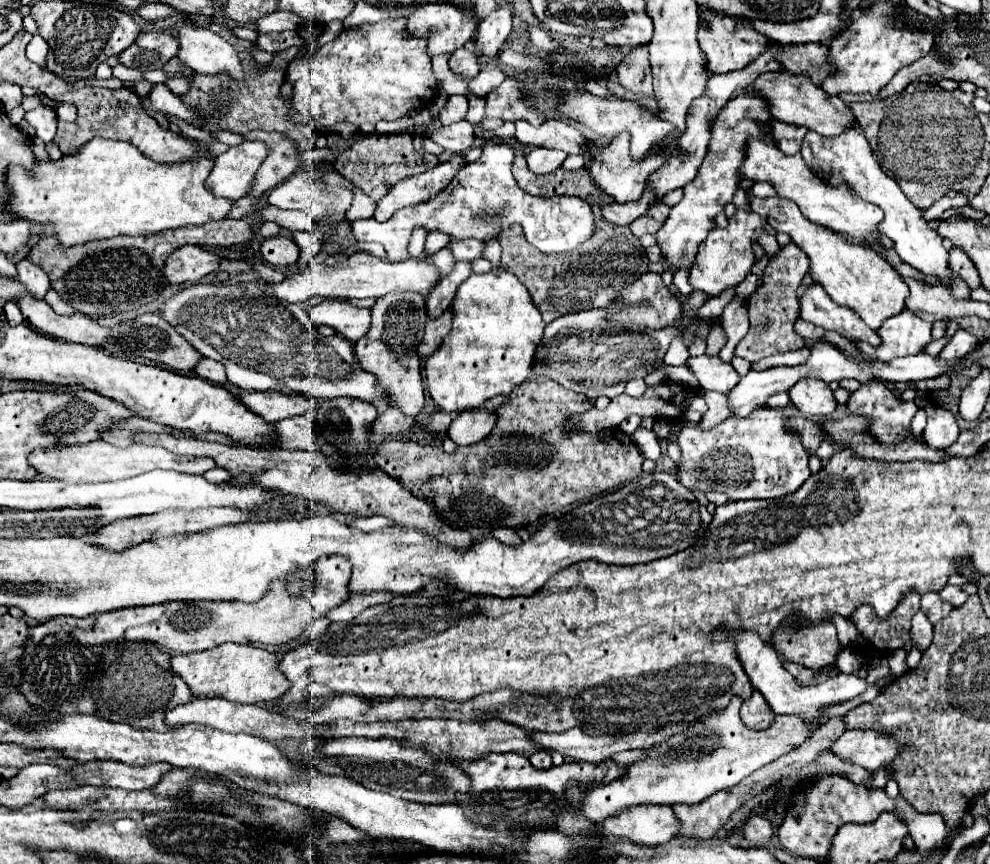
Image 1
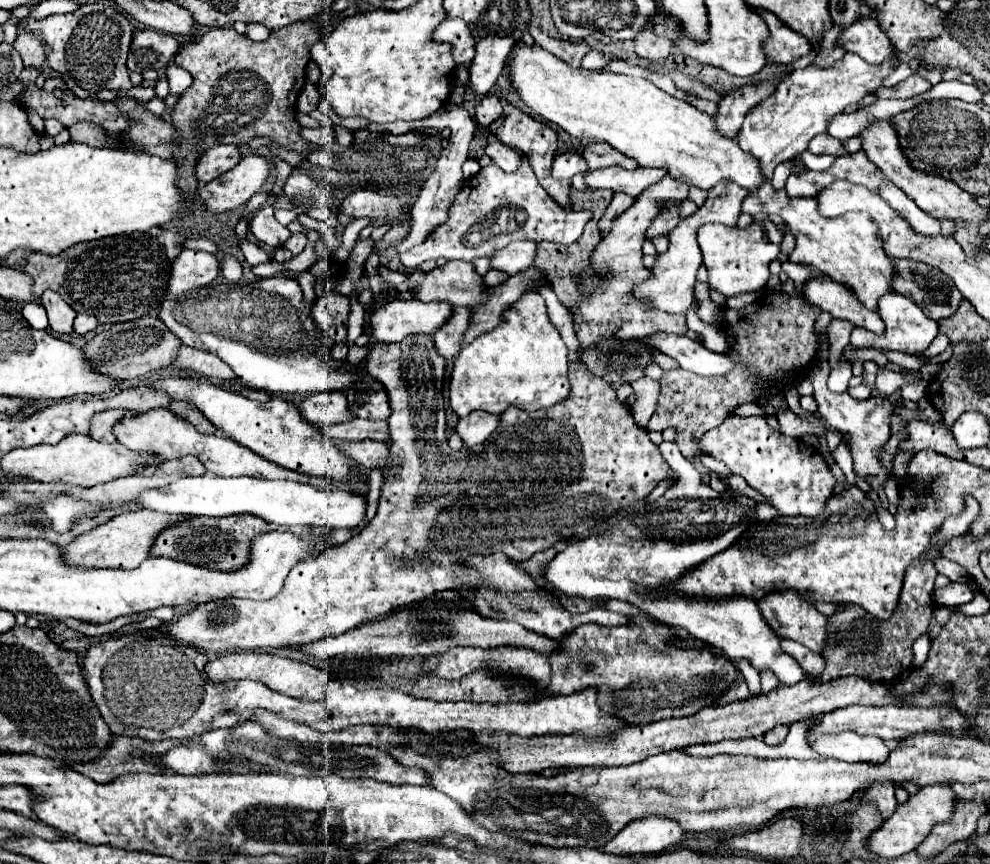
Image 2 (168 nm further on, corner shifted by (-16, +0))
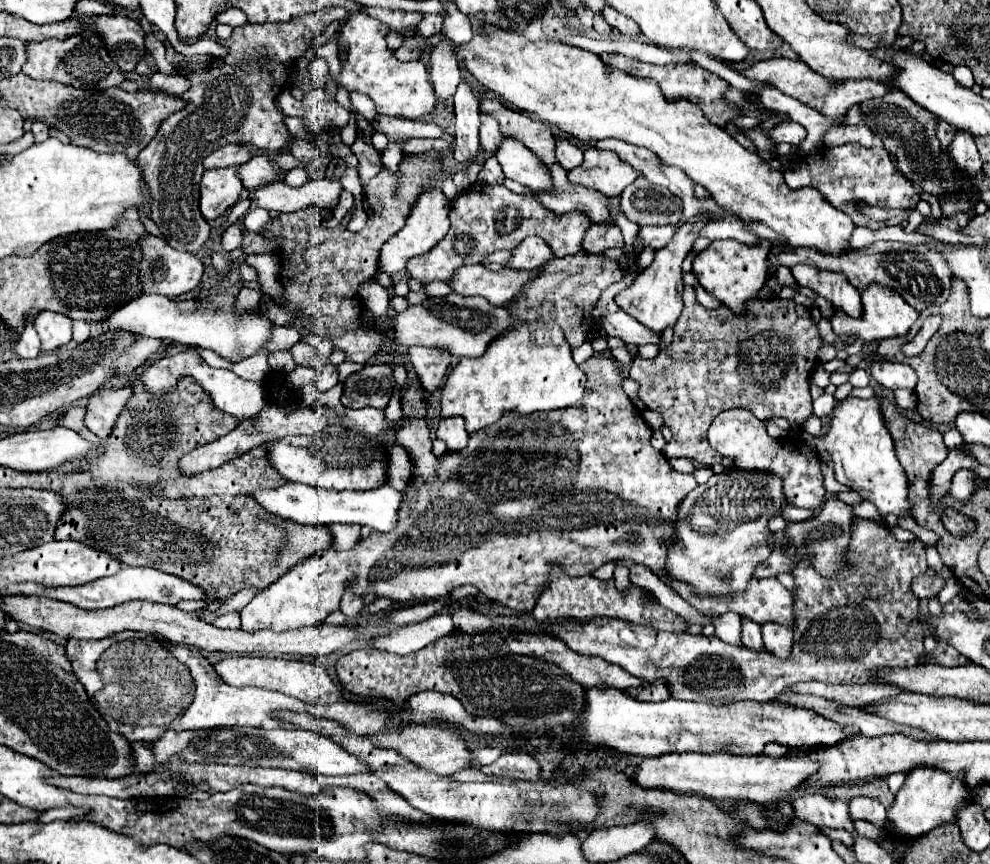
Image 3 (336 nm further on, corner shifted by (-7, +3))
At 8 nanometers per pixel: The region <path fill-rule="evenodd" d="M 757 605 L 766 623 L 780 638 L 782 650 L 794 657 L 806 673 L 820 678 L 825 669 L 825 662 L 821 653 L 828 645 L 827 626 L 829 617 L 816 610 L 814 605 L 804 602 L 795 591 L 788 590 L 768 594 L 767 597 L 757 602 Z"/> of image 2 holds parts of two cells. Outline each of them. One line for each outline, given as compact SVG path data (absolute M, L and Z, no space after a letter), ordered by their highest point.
M788 590L768 594L767 597L757 602L757 605L762 617L772 627L777 637L795 641L804 645L813 653L818 653L818 655L823 653L825 646L828 645L827 626L829 617L816 610L814 605L804 602L795 591Z
M780 638L782 650L791 657L796 659L796 662L810 675L814 675L817 678L822 676L822 672L825 669L825 662L823 656L818 653L813 653L810 649L804 647L804 645L798 644L790 639Z

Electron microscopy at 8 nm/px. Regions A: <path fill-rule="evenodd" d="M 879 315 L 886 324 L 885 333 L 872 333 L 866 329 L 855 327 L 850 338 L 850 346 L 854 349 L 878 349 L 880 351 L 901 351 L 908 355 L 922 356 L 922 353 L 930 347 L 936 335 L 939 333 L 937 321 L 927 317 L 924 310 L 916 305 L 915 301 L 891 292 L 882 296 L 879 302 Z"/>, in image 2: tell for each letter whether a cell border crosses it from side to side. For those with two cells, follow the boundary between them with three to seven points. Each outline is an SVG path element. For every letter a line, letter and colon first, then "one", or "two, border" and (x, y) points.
A: one

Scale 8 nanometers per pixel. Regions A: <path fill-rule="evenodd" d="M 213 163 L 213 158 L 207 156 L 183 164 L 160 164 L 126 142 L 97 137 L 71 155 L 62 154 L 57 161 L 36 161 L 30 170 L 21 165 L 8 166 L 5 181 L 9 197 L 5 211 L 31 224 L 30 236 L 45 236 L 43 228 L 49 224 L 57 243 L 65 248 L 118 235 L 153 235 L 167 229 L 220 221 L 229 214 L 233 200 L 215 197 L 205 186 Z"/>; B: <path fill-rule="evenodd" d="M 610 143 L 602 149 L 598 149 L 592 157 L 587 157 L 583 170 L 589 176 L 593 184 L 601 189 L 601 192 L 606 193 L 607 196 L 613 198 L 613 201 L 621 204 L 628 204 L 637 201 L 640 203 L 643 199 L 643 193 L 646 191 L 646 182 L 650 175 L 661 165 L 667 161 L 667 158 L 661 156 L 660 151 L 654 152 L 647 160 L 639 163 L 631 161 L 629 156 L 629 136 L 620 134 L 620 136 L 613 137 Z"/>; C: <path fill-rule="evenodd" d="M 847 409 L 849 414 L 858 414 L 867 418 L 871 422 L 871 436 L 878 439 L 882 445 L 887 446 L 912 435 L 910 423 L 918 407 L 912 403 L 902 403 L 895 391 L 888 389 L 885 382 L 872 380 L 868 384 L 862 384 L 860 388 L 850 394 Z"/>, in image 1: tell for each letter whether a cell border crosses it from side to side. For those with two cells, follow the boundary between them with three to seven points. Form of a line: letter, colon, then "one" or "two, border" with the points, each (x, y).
A: one
B: one
C: one

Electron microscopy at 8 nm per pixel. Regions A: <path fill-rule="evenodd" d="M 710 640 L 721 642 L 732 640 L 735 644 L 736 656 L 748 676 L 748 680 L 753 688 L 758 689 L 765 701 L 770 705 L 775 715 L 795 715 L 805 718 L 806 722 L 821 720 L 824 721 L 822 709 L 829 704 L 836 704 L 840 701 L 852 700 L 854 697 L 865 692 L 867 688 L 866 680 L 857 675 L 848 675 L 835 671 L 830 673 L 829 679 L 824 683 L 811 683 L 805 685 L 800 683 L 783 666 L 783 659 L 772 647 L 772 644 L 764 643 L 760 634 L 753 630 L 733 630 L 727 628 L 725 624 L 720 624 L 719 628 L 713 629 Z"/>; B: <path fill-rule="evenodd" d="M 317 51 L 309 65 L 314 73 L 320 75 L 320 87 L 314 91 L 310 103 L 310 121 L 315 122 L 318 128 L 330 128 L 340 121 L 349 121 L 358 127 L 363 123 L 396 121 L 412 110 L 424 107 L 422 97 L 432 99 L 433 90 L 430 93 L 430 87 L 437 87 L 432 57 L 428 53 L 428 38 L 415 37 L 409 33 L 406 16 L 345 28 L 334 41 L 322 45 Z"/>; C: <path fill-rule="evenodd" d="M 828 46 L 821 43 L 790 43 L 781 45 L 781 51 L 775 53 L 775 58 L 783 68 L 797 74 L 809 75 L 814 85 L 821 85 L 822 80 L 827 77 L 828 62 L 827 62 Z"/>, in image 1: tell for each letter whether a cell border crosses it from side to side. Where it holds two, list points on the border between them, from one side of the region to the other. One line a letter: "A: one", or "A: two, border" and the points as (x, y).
A: one
B: one
C: one

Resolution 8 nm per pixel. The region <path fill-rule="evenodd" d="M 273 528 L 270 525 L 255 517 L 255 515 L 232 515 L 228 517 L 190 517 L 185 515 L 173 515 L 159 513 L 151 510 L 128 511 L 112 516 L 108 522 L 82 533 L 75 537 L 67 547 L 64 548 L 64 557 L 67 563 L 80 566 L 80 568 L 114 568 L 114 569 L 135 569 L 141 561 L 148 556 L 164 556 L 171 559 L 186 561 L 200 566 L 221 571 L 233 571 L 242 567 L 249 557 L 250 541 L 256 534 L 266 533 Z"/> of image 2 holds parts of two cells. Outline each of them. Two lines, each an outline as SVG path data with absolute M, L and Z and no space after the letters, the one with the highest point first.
M151 510L128 511L112 516L108 522L75 537L64 548L67 563L80 568L135 569L147 559L159 533L186 520L185 515L159 513Z
M255 515L228 517L190 517L159 533L149 556L164 556L221 571L242 567L249 557L250 541L256 534L273 528Z

